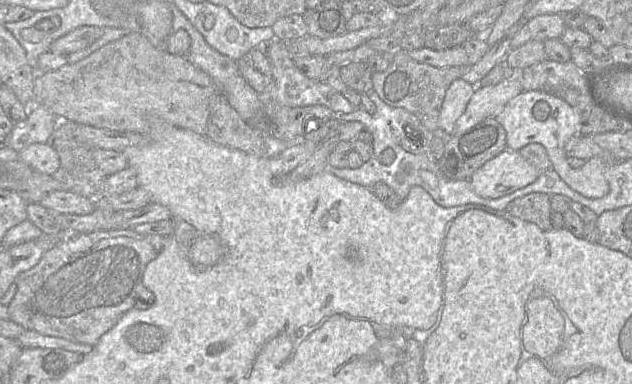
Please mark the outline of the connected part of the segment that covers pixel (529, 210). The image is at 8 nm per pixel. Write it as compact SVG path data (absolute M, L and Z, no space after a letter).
M529 193L511 201L505 211L522 220L536 224L542 230L550 230L550 195L545 193Z

